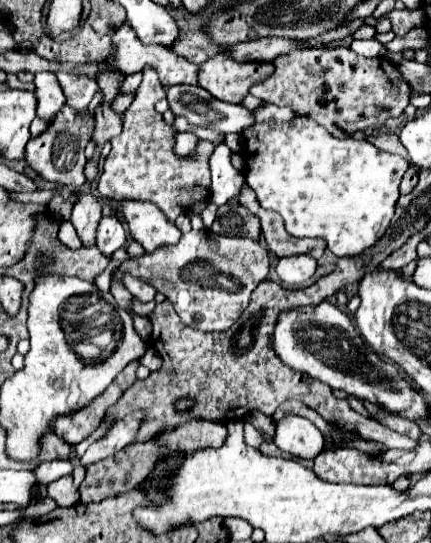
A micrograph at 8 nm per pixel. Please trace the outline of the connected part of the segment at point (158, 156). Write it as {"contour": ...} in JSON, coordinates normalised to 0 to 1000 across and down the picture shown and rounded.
{"contour":[[[341,120],[332,127],[332,153],[318,179],[285,212],[285,245],[258,256],[262,274],[244,293],[230,355],[253,370],[350,370],[392,407],[406,407],[420,392],[439,389],[457,366],[480,366],[490,359],[485,285],[494,282],[494,267],[485,260],[466,260],[452,289],[406,289],[406,238],[378,223],[374,208],[360,204],[360,190],[378,179],[383,168],[364,131]]]}

